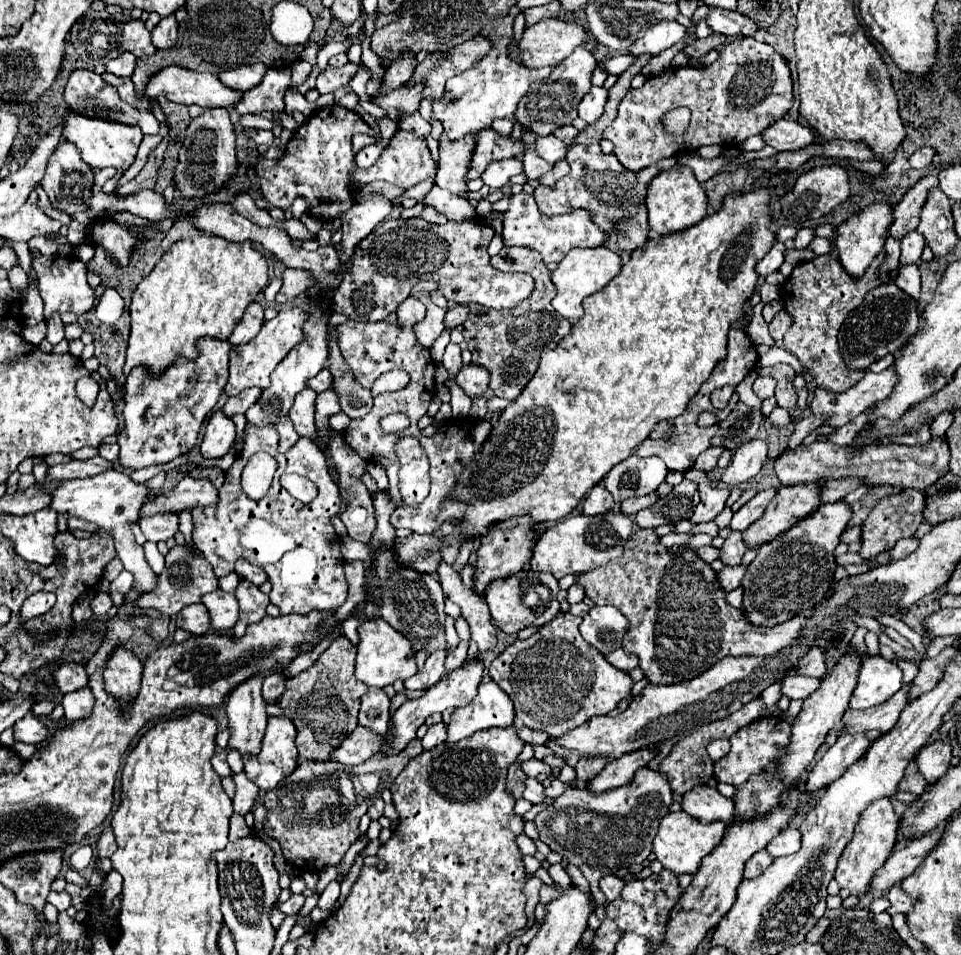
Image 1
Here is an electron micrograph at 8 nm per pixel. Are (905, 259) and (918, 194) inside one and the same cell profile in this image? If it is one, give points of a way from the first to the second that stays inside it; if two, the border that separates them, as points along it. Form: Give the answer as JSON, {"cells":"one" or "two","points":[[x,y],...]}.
{"cells":"two","points":[[901,241],[903,240],[903,237],[905,235],[908,235],[911,231],[916,230]]}

